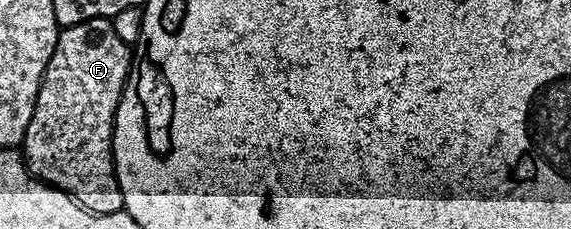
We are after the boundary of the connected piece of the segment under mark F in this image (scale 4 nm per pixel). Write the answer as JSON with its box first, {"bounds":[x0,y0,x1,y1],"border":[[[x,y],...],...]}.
{"bounds":[21,17,132,213],"border":[[[98,17],[60,28],[57,47],[53,47],[53,55],[45,67],[33,119],[29,119],[29,131],[25,131],[21,146],[21,156],[33,177],[65,191],[80,207],[94,213],[124,212],[123,192],[115,174],[113,134],[115,112],[132,68],[132,50],[117,36],[110,19]]]}

